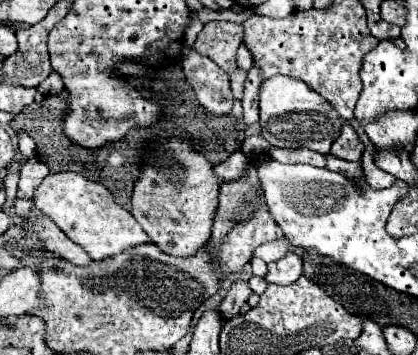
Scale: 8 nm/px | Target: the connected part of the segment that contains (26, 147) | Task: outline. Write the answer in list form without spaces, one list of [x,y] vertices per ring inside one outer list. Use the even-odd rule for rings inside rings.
[[[24,131],[18,133],[18,151],[20,151],[24,157],[28,157],[28,159],[30,159],[30,155],[34,155],[34,151],[36,151],[36,143],[34,143]]]

